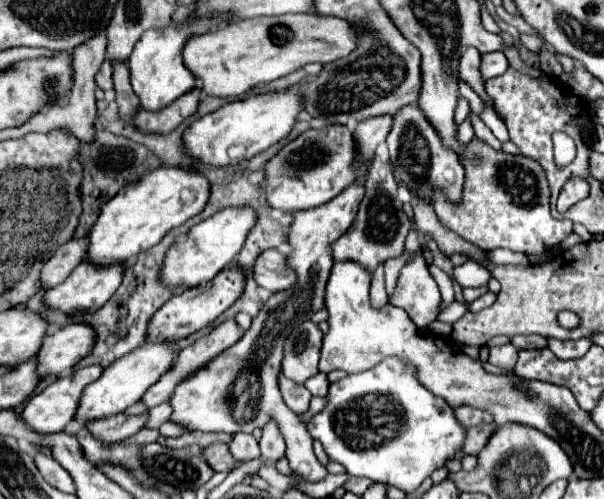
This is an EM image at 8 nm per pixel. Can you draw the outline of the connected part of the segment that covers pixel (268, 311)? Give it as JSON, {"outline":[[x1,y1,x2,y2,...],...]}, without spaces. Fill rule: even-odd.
{"outline":[[348,186,336,198,326,202,320,208,300,210,294,214,294,220,288,228,288,244,292,246,290,256,286,256,288,266,296,272,296,284,274,292,254,316,252,326,244,336,224,350,224,354,216,356,208,366,196,372,192,378,176,386,174,396,170,400,174,414,170,420,186,426,188,430,202,432,252,432,254,428,262,428,270,420,276,420,284,440,286,440,286,458,294,474,302,476,308,482,320,482,328,476,326,466,320,464,312,450,312,436,306,430,306,422,292,412,280,392,278,376,282,370,284,358,284,340,292,326,302,324,314,312,324,308,324,290,332,268,332,242,336,242,352,224,360,198,364,196,364,186],[244,374,244,398,248,396,248,406,240,408,240,400,234,396,234,384]]}

